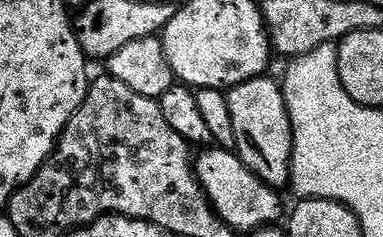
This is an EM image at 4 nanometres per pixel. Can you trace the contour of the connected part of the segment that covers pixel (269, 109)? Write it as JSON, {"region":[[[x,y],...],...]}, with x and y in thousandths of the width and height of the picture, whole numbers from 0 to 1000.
{"region":[[[705,316],[637,333],[637,350],[616,350],[608,367],[587,380],[595,418],[595,468],[606,485],[606,557],[616,565],[608,641],[621,667],[689,772],[718,789],[736,789],[757,759],[757,658],[762,654],[765,561],[757,532],[755,477],[747,464],[736,363],[723,338],[705,329]]]}

